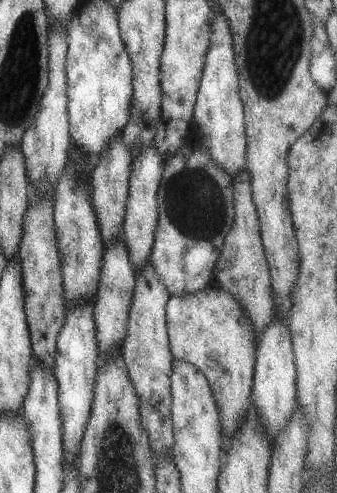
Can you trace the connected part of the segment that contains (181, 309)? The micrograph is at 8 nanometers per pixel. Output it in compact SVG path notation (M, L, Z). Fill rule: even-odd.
M214 280L199 292L171 295L167 300L166 324L172 358L193 364L205 376L219 412L223 454L237 430L243 414L251 409L250 393L258 335L253 322L243 312L239 300L221 290Z

